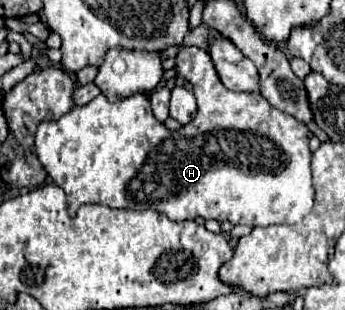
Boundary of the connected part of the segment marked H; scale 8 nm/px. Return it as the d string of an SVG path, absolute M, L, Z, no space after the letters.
M183 48L176 56L177 76L184 77L191 86L193 94L197 100L197 114L187 126L181 126L179 130L171 132L167 130L159 120L155 120L151 108L149 108L149 98L143 94L125 98L121 102L109 102L103 94L97 96L97 100L85 104L85 106L75 106L69 114L61 116L59 120L49 120L41 122L35 134L35 152L41 162L41 166L47 170L47 174L53 178L57 186L61 186L67 194L67 204L69 204L69 216L77 216L77 208L81 204L105 204L109 208L123 208L123 210L157 210L165 214L169 220L183 222L183 220L195 220L195 218L205 218L205 220L217 220L217 222L231 222L231 224L247 224L251 228L255 226L273 226L273 224L297 224L301 222L313 208L315 200L315 186L313 186L313 176L311 176L311 150L309 150L309 138L307 138L307 128L303 122L295 120L293 116L273 108L259 92L233 92L227 90L211 62L211 56L201 50L201 48Z

